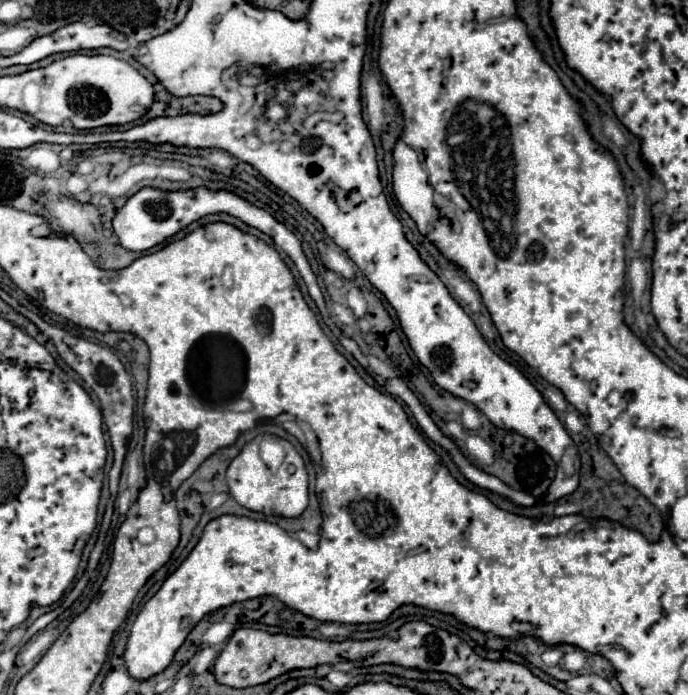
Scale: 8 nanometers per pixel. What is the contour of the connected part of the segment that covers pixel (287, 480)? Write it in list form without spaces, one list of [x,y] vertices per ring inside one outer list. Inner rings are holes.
[[[253,438],[243,446],[243,450],[231,460],[227,468],[227,486],[231,496],[245,508],[261,512],[261,514],[273,514],[283,518],[297,518],[309,504],[309,492],[307,492],[307,472],[303,458],[299,452],[289,444],[287,446],[285,462],[279,466],[279,470],[269,470],[267,464],[259,456],[259,438]],[[289,466],[295,468],[295,472],[289,472]]]

